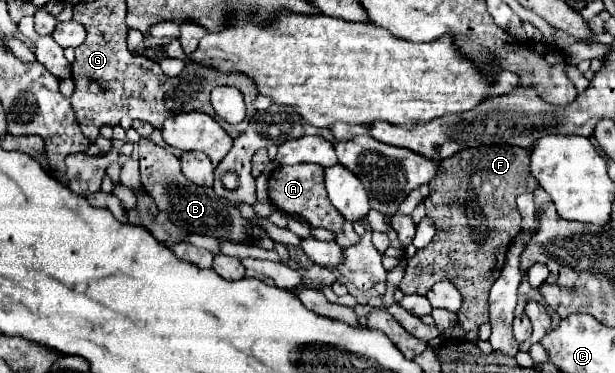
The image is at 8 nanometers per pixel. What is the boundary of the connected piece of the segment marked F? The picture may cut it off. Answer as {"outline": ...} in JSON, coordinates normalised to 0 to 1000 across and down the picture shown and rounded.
{"outline":[[[818,383],[753,399],[714,437],[714,469],[701,480],[701,517],[691,534],[694,582],[711,619],[704,646],[662,700],[659,748],[649,759],[655,791],[691,791],[711,753],[733,753],[753,791],[746,871],[769,887],[795,866],[792,791],[815,737],[834,635],[844,625],[847,576],[837,534],[876,501],[857,437],[857,399]]]}

